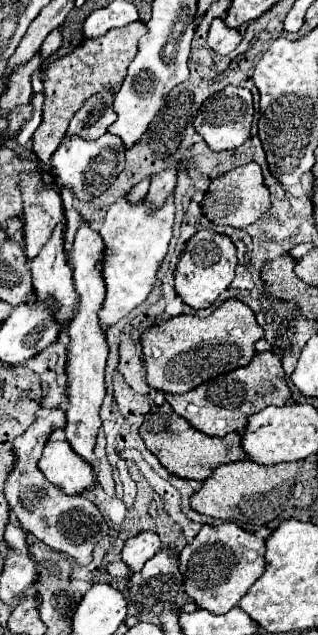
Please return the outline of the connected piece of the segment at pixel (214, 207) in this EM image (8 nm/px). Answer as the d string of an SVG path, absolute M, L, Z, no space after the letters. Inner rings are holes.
M249 162L245 166L233 168L221 176L217 176L209 190L205 192L205 198L201 202L203 216L209 218L213 224L225 224L225 226L235 226L235 228L247 228L253 224L257 218L261 218L271 206L269 200L269 188L265 186L261 166L257 162Z

